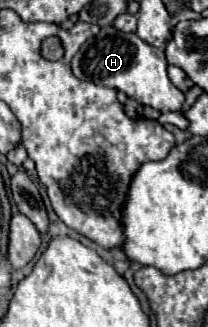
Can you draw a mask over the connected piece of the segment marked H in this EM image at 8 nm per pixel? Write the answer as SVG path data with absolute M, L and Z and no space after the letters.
M104 27L96 37L90 37L80 45L78 53L72 57L72 73L80 81L90 81L116 91L126 93L126 97L150 105L160 113L180 111L184 105L184 95L178 91L166 73L166 57L162 49L150 47L136 33L122 33L114 27Z

